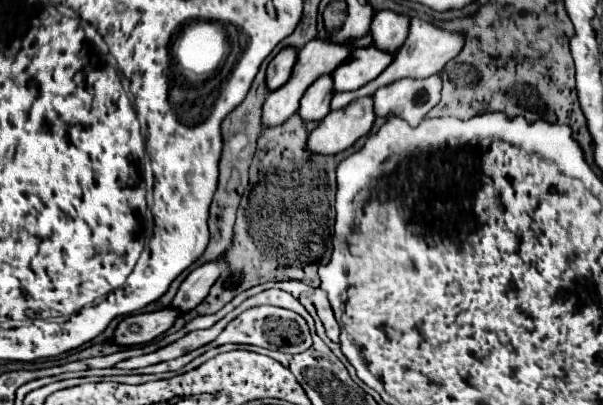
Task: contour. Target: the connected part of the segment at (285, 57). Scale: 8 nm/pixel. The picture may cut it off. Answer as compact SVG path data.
M286 46L276 54L276 58L268 64L268 72L266 72L268 90L276 90L288 82L296 60L298 60L298 50L292 46Z

